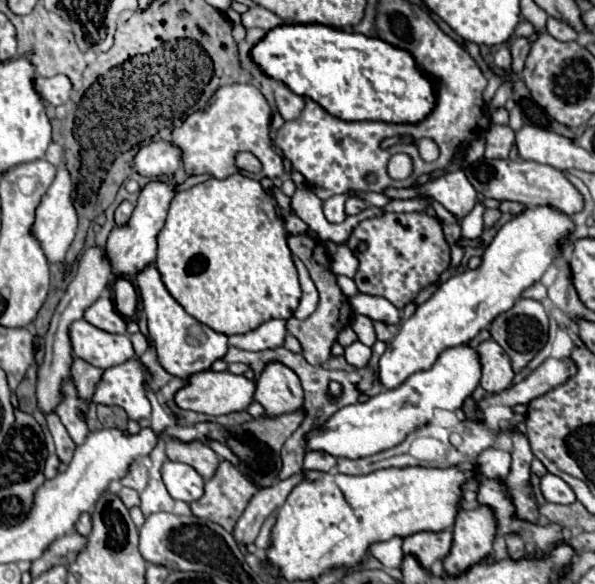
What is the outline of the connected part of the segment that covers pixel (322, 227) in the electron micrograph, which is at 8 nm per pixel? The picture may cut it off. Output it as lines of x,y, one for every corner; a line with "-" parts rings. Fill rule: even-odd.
298,189
298,191
292,195
292,209
294,209
294,213
308,225
308,229
310,229
312,233
316,233
320,239
332,241
332,243
336,243
336,245
346,243
348,237
350,237
350,233
352,233
352,229
354,229
362,219
384,215
384,209
374,207
374,205
368,205
360,215
346,217
340,225
330,223
330,221
324,217
324,213
322,213
322,201
320,201
310,189

